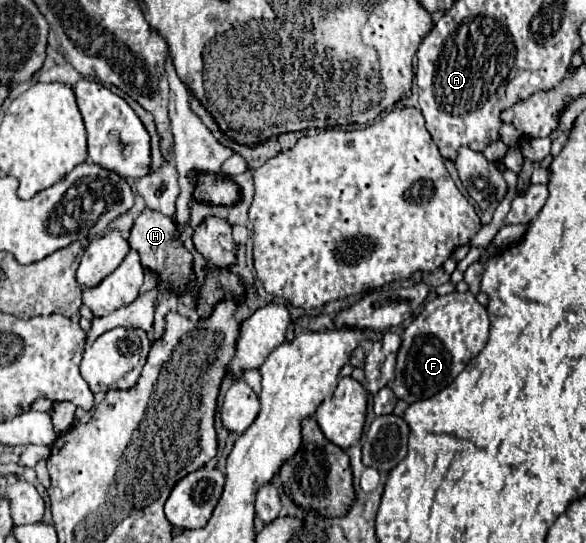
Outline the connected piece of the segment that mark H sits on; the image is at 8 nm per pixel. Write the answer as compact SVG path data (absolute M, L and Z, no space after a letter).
M143 210L143 214L137 218L131 236L129 236L129 246L139 254L143 268L151 270L157 280L165 280L167 288L171 292L185 292L189 284L195 282L195 272L193 272L193 254L181 244L177 226L173 224L173 218L163 216L161 212L153 210Z

